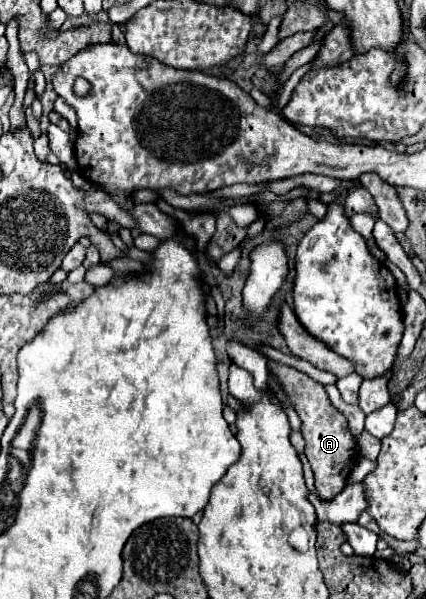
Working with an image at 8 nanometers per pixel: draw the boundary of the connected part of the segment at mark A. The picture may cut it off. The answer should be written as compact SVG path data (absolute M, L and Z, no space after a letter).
M269 361L267 367L275 375L275 379L279 381L283 393L289 397L289 401L293 403L293 407L301 419L301 433L305 439L305 455L313 467L319 467L319 469L313 469L315 489L323 501L331 501L337 493L341 493L345 489L347 477L349 477L351 469L357 465L357 443L349 431L347 419L343 417L343 413L339 413L331 405L323 385L313 381L307 373L301 373L293 367L281 365L277 361Z

